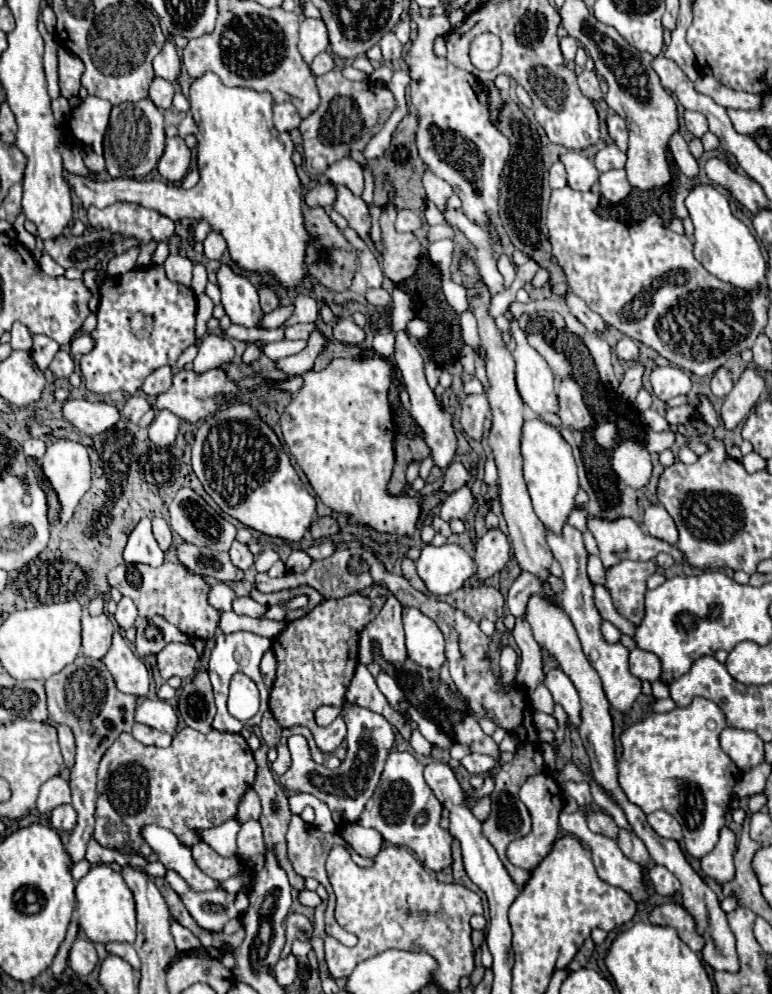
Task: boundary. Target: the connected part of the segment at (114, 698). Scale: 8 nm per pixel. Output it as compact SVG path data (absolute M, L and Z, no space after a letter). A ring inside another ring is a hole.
M78 655L74 663L64 667L60 673L46 681L48 711L54 723L64 723L74 731L76 737L76 765L70 771L72 807L78 813L78 823L70 835L66 851L74 863L84 859L86 843L94 829L94 805L96 805L96 773L98 763L106 749L118 739L120 733L132 731L136 697L124 695L116 689L114 679L102 661Z

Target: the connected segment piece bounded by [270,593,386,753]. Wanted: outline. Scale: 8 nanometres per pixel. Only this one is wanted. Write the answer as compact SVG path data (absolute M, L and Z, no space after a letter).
M360 593L342 599L324 599L310 613L294 619L286 629L272 639L272 651L278 661L276 681L270 691L270 711L280 727L304 725L312 731L316 745L324 753L332 753L346 737L346 723L338 717L330 727L318 727L314 707L328 703L342 707L346 689L358 667L358 639L362 629L380 613L386 595L362 597Z

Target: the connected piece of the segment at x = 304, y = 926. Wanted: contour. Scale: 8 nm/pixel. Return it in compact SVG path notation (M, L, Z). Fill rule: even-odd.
M292 913L286 919L286 945L282 949L282 957L290 955L290 947L292 943L300 937L300 931L306 931L306 937L312 935L312 923L308 917L300 915L300 913Z

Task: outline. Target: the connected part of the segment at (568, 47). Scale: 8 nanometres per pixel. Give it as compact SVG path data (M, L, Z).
M564 37L564 39L560 39L560 49L562 49L564 59L570 63L570 61L574 61L574 55L576 55L576 49L578 49L578 41L574 37Z

